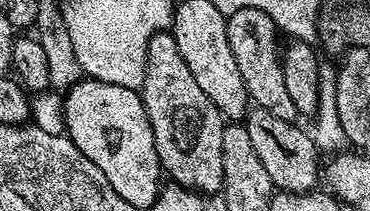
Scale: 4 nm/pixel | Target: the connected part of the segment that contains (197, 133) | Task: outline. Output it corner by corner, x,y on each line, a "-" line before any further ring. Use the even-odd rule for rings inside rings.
170,30
153,34
145,62
145,82
141,89
143,105
153,126
159,165
174,183
193,192
222,193
225,165
221,163
221,134
225,117
197,86
185,58
177,50

